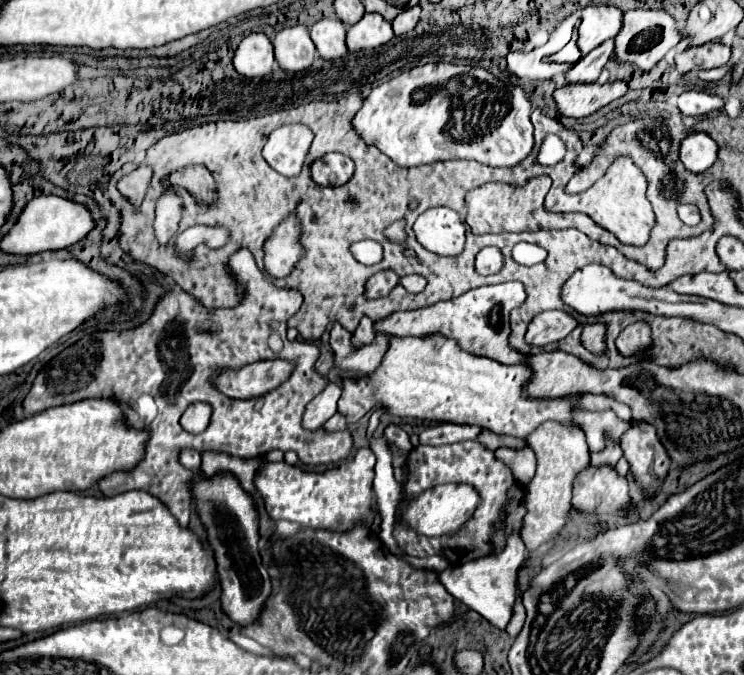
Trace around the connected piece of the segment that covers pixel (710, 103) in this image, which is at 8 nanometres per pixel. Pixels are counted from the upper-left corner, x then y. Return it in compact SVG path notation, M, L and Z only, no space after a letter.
M689 90L677 98L677 106L685 116L705 116L723 110L725 102L717 94L709 94L703 90Z

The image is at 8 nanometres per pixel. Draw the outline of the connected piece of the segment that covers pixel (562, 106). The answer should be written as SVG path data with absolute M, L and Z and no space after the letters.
M623 80L605 82L605 84L569 84L561 86L553 92L557 110L563 116L585 118L607 106L609 102L621 98L627 92L627 84Z

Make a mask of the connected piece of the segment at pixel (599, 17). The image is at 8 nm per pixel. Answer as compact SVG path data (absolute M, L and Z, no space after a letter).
M589 6L577 12L577 18L581 20L577 26L577 46L581 50L581 54L591 52L593 48L597 48L601 42L613 38L613 34L617 34L619 26L621 26L621 10L615 6Z

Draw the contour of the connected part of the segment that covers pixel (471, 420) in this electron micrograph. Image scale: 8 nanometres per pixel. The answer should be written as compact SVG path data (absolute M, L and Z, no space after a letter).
M427 334L425 338L395 338L375 374L369 378L343 380L339 412L345 414L347 424L355 424L371 408L385 406L399 418L409 416L453 424L475 424L485 426L499 436L515 438L525 438L549 418L571 424L571 410L577 406L587 406L589 410L613 408L617 416L625 418L625 422L631 420L631 408L615 398L609 398L607 394L585 394L577 400L529 398L523 392L523 382L529 380L529 374L531 370L523 364L505 366L495 360L463 352L457 342L451 338L441 338L441 334Z

